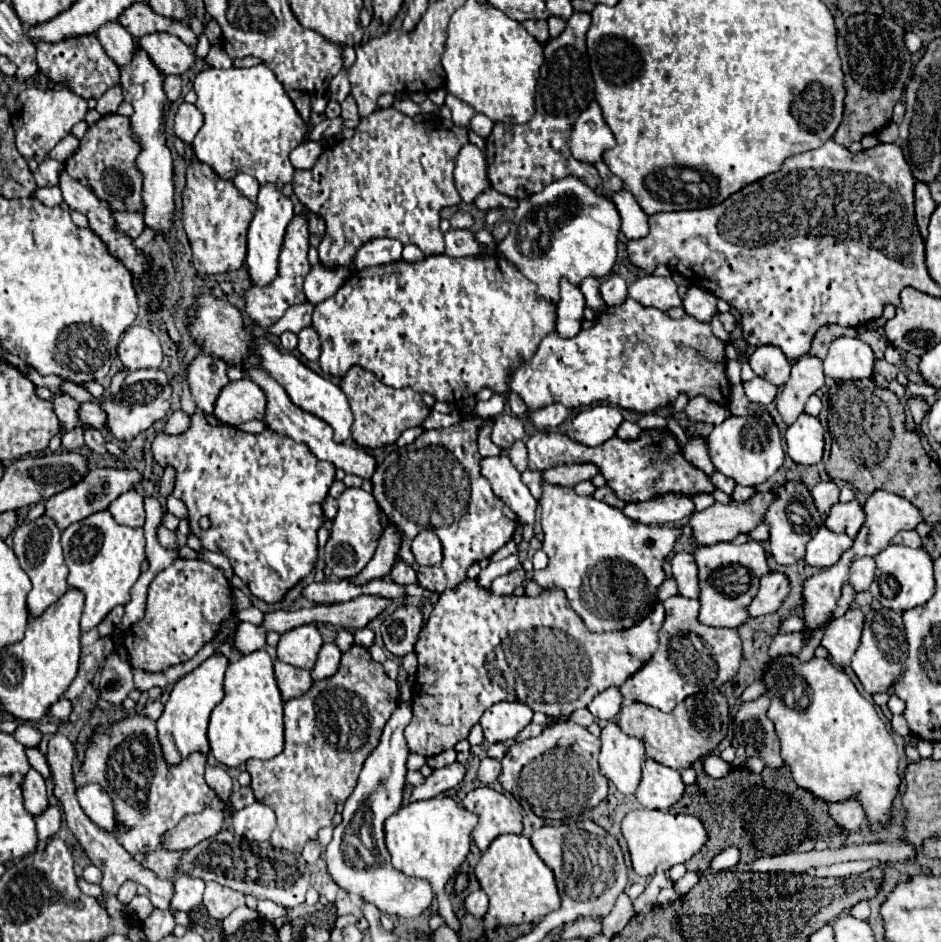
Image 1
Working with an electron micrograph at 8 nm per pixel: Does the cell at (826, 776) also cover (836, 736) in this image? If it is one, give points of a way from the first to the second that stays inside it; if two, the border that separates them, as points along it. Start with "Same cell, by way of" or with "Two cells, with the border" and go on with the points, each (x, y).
Same cell, by way of (839, 756)

